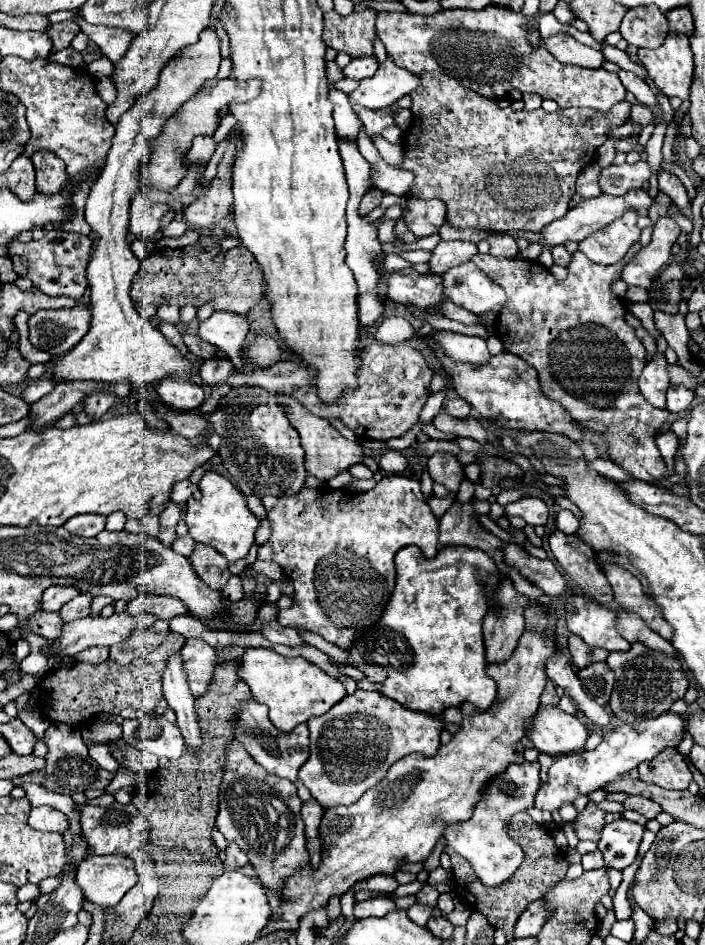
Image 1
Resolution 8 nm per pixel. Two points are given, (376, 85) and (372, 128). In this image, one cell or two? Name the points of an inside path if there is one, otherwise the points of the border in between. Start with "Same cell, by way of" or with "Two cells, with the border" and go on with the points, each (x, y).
Two cells, with the border (352, 104), (358, 104), (359, 106), (364, 106), (365, 108), (370, 108), (373, 110), (391, 107)

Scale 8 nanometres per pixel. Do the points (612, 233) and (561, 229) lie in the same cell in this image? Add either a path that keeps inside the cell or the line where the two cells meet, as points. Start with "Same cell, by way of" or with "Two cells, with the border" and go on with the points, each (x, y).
Two cells, with the border (578, 243), (593, 235), (597, 230), (604, 228), (607, 224), (614, 222), (617, 218), (621, 218), (627, 210), (633, 209), (637, 211)

